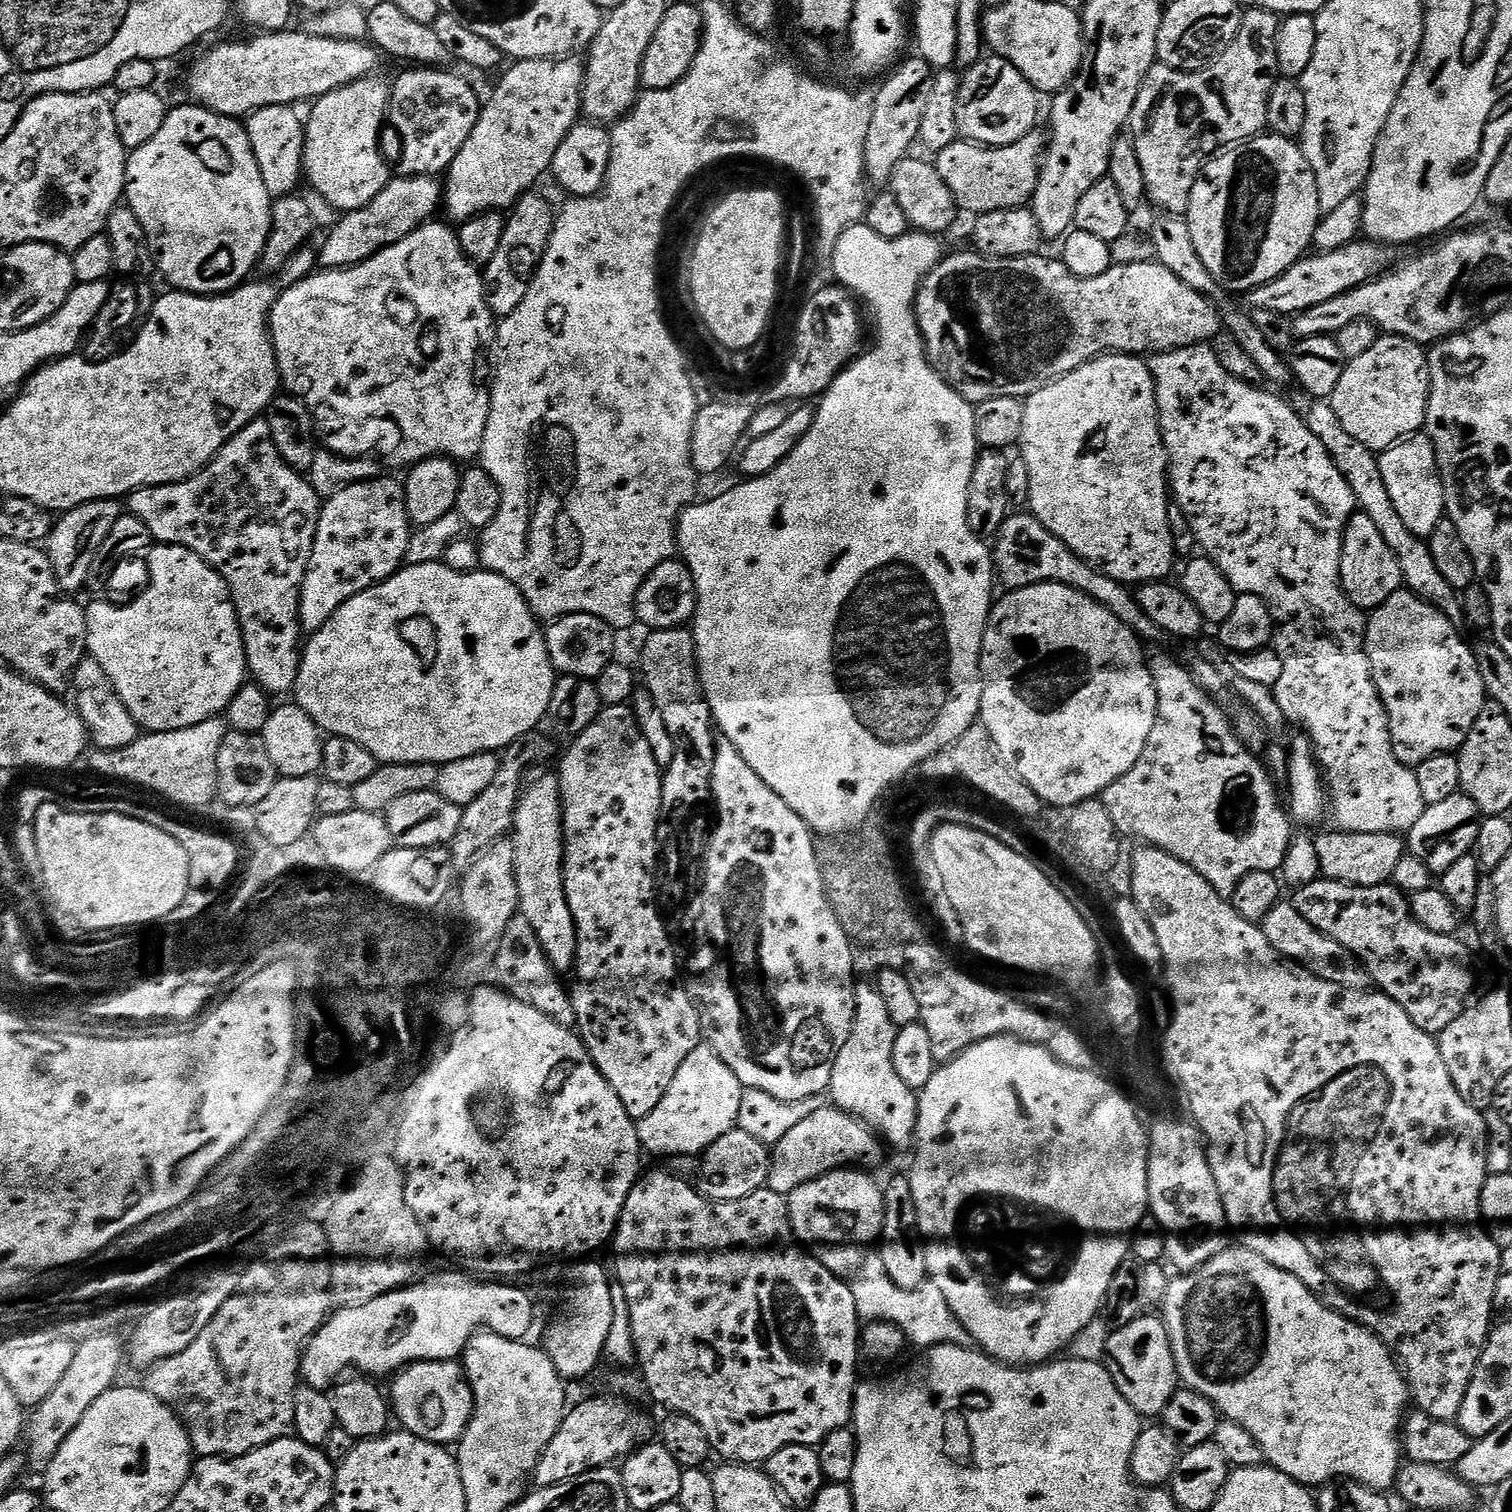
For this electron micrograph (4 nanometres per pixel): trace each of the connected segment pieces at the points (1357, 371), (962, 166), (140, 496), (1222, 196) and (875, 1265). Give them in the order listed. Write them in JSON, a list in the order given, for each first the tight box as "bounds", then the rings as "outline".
[{"bounds":[1330,334,1431,454],"outline":[[[1381,334],[1364,354],[1345,363],[1330,403],[1346,431],[1379,454],[1425,427],[1431,389],[1428,352],[1404,336]]]},{"bounds":[934,134,1042,214],"outline":[[[1036,134],[1023,136],[1018,142],[1001,148],[981,146],[975,142],[957,142],[935,153],[934,163],[942,182],[950,186],[957,209],[971,214],[1023,208],[1029,203],[1040,177],[1042,140]]]},{"bounds":[126,418,322,697],"outline":[[[261,418],[252,420],[238,434],[234,434],[222,446],[222,450],[209,462],[206,467],[191,476],[189,480],[183,480],[177,484],[163,484],[153,488],[140,488],[137,492],[131,493],[126,500],[126,508],[129,513],[138,518],[142,518],[142,523],[150,529],[153,541],[156,544],[177,544],[183,548],[188,548],[194,554],[198,554],[205,560],[225,582],[228,583],[228,593],[232,596],[232,605],[236,608],[236,617],[240,619],[240,633],[244,643],[244,653],[248,663],[248,676],[261,691],[269,697],[284,696],[293,691],[300,669],[300,658],[302,655],[302,629],[300,627],[300,591],[304,575],[310,562],[310,554],[314,546],[314,538],[318,530],[318,518],[322,507],[322,496],[312,489],[309,481],[305,479],[299,471],[290,467],[283,460],[282,454],[275,445],[274,438],[271,437],[270,426],[267,419]]]},{"bounds":[1186,134,1321,290],"outline":[[[1261,134],[1252,137],[1251,140],[1245,140],[1229,147],[1209,159],[1208,163],[1204,165],[1203,172],[1196,177],[1196,185],[1190,194],[1190,206],[1186,213],[1186,219],[1190,226],[1190,238],[1194,238],[1194,248],[1198,250],[1198,256],[1202,258],[1202,262],[1210,270],[1210,274],[1214,274],[1214,278],[1225,285],[1233,284],[1236,288],[1251,290],[1257,288],[1259,284],[1265,284],[1281,276],[1290,266],[1294,266],[1294,262],[1298,262],[1300,257],[1313,247],[1316,239],[1316,227],[1320,225],[1321,215],[1318,182],[1314,178],[1314,170],[1306,158],[1303,147],[1295,139],[1287,136]]]},{"bounds":[850,1254,974,1350],"outline":[[[872,1254],[872,1257],[857,1270],[856,1277],[851,1277],[850,1283],[854,1294],[854,1306],[858,1310],[861,1321],[875,1322],[885,1320],[890,1322],[902,1329],[905,1337],[911,1343],[913,1340],[921,1350],[937,1348],[939,1344],[953,1344],[959,1348],[973,1347],[974,1341],[971,1334],[966,1330],[966,1326],[962,1326],[962,1322],[958,1322],[958,1318],[950,1310],[946,1298],[942,1298],[942,1290],[938,1290],[938,1286],[926,1282],[920,1288],[902,1290],[902,1286],[895,1284],[890,1278],[890,1274],[886,1272],[886,1266],[879,1254]]]}]

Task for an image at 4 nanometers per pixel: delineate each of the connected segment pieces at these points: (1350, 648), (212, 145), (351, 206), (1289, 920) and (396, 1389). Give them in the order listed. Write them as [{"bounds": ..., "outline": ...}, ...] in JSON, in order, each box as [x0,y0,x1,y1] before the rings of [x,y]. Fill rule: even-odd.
[{"bounds":[1150,343,1426,834],"outline":[[[1207,343],[1191,344],[1189,348],[1175,348],[1172,352],[1158,352],[1151,357],[1150,367],[1156,383],[1156,405],[1160,415],[1160,430],[1164,434],[1164,449],[1168,452],[1168,482],[1174,504],[1182,506],[1186,518],[1196,535],[1196,543],[1226,574],[1226,578],[1237,593],[1252,592],[1261,596],[1274,613],[1278,628],[1278,648],[1284,657],[1282,662],[1282,678],[1274,686],[1276,704],[1280,712],[1292,724],[1301,724],[1303,731],[1312,741],[1316,763],[1322,769],[1322,779],[1330,797],[1330,820],[1341,832],[1357,832],[1358,834],[1386,834],[1394,832],[1406,834],[1422,818],[1426,807],[1422,798],[1422,786],[1418,782],[1415,771],[1409,765],[1398,760],[1390,738],[1388,715],[1384,709],[1382,698],[1372,680],[1372,667],[1364,649],[1364,629],[1366,616],[1361,609],[1350,603],[1344,595],[1344,587],[1340,585],[1340,555],[1344,541],[1344,527],[1352,516],[1358,501],[1353,496],[1346,478],[1336,469],[1332,455],[1326,446],[1313,434],[1306,422],[1298,415],[1287,399],[1267,392],[1264,386],[1239,380],[1218,362],[1215,347]]]},{"bounds":[124,106,272,296],"outline":[[[191,106],[192,108],[175,108],[169,111],[166,122],[162,122],[162,130],[146,142],[146,146],[131,149],[128,158],[128,169],[124,179],[124,194],[127,207],[138,214],[138,222],[142,222],[142,230],[146,230],[148,245],[152,247],[154,268],[169,280],[171,287],[178,292],[192,292],[196,296],[215,296],[217,294],[230,294],[249,279],[252,271],[257,271],[260,256],[270,234],[272,225],[272,197],[266,190],[266,182],[262,182],[262,170],[258,170],[258,158],[254,158],[254,150],[250,146],[248,129],[239,119],[230,116],[220,116],[211,112],[209,108]]]},{"bounds":[303,74,390,213],"outline":[[[373,74],[365,80],[356,80],[341,88],[336,88],[330,94],[319,97],[311,105],[312,113],[306,116],[304,129],[304,166],[303,175],[316,187],[316,192],[328,204],[337,208],[337,213],[353,212],[378,198],[388,184],[390,173],[384,156],[380,153],[380,127],[385,127],[388,101],[390,99],[390,84],[386,79],[379,80],[379,75]]]},{"bounds":[1262,902,1373,990],"outline":[[[1282,902],[1276,906],[1263,920],[1262,927],[1277,954],[1293,964],[1302,965],[1318,978],[1334,982],[1338,986],[1361,990],[1367,989],[1373,983],[1372,975],[1368,973],[1364,963],[1349,948],[1342,946],[1342,942],[1334,942],[1334,938],[1322,934],[1322,930],[1310,926],[1310,922],[1306,922],[1306,918],[1298,914],[1292,903]]]},{"bounds":[390,1360,476,1446],"outline":[[[427,1360],[421,1364],[410,1364],[392,1382],[390,1408],[395,1419],[396,1416],[400,1419],[399,1427],[403,1431],[412,1432],[431,1444],[452,1446],[468,1429],[472,1411],[476,1409],[476,1398],[467,1374],[456,1360]]]}]

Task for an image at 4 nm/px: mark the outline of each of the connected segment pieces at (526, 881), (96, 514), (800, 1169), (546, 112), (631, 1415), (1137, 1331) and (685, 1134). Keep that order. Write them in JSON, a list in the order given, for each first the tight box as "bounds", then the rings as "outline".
[{"bounds":[510,775,578,974],"outline":[[[559,775],[540,776],[520,793],[510,843],[514,850],[514,874],[520,899],[519,915],[534,926],[538,942],[548,961],[561,974],[576,967],[578,934],[574,914],[564,889],[564,807],[560,797]]]},{"bounds":[46,499,122,593],"outline":[[[119,499],[95,500],[63,513],[53,523],[52,532],[46,541],[46,553],[61,593],[83,593],[87,589],[94,554],[98,554],[98,546],[102,546],[102,542],[110,538],[110,530],[114,530],[114,522],[118,522],[121,515],[122,504]]]},{"bounds":[766,1106,884,1198],"outline":[[[825,1106],[818,1110],[818,1114],[810,1114],[810,1118],[798,1122],[798,1126],[794,1126],[794,1130],[790,1130],[790,1134],[786,1134],[786,1138],[771,1149],[772,1161],[766,1186],[786,1198],[798,1190],[798,1186],[806,1186],[806,1182],[814,1182],[827,1172],[839,1172],[849,1166],[876,1164],[884,1152],[879,1139],[881,1137],[872,1125],[865,1124],[841,1108]]]},{"bounds":[443,55,586,222],"outline":[[[575,55],[554,60],[521,60],[500,80],[492,97],[481,107],[480,117],[466,138],[466,146],[448,167],[444,184],[443,207],[448,208],[456,222],[469,220],[479,212],[499,212],[515,205],[521,196],[531,193],[543,172],[552,167],[552,159],[566,134],[582,116],[584,98],[584,73],[586,64]]]},{"bounds":[535,1396,648,1487],"outline":[[[612,1396],[584,1400],[573,1412],[571,1409],[565,1415],[558,1434],[550,1438],[550,1446],[546,1446],[536,1464],[535,1487],[558,1486],[570,1478],[586,1474],[591,1468],[611,1465],[628,1453],[635,1452],[638,1445],[648,1439],[648,1416],[644,1412],[639,1412],[634,1405],[627,1404],[624,1400],[615,1400]]]},{"bounds":[1106,1314,1181,1418],"outline":[[[1141,1314],[1135,1320],[1119,1325],[1112,1333],[1106,1357],[1106,1367],[1118,1390],[1144,1418],[1163,1414],[1172,1395],[1181,1387],[1181,1369],[1176,1368],[1178,1354],[1172,1348],[1164,1321],[1148,1315]]]},{"bounds":[636,1046,744,1156],"outline":[[[701,1046],[678,1066],[678,1074],[674,1074],[674,1082],[670,1082],[670,1090],[666,1090],[666,1098],[646,1114],[636,1126],[640,1147],[645,1153],[653,1152],[656,1156],[695,1156],[704,1149],[718,1142],[731,1128],[740,1123],[740,1107],[744,1085],[718,1058],[718,1054],[710,1046]]]}]

